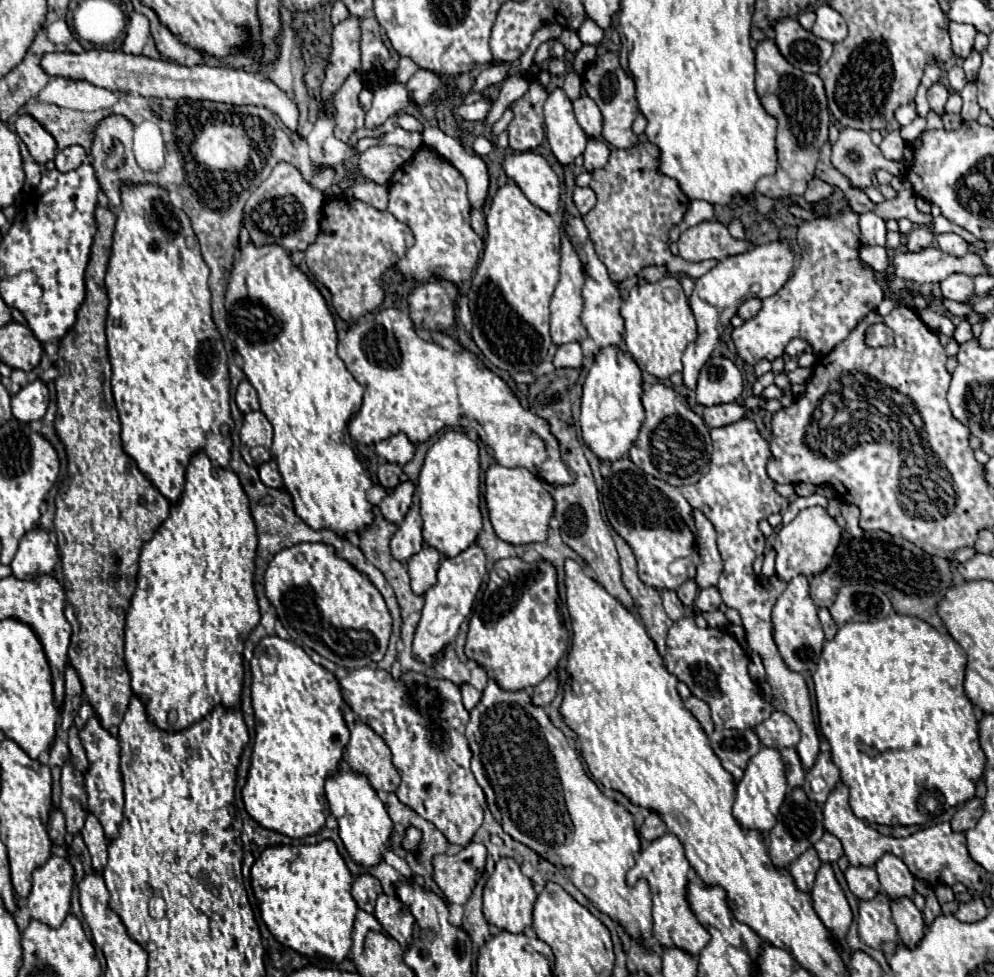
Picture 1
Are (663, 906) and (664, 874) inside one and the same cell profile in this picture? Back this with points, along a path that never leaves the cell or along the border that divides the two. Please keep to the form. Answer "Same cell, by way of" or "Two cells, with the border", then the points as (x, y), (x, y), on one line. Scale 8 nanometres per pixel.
Same cell, by way of (668, 890)

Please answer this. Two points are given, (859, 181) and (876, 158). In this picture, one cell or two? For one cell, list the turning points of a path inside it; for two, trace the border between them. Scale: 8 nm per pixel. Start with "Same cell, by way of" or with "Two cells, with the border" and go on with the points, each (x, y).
Same cell, by way of (865, 170)

